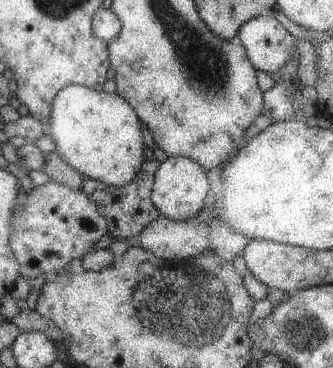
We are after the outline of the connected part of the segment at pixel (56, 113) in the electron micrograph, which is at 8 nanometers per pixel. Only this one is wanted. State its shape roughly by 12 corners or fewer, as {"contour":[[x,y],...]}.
{"contour":[[72,84],[55,99],[56,151],[121,188],[151,152],[120,94]]}

